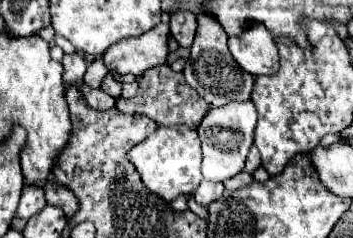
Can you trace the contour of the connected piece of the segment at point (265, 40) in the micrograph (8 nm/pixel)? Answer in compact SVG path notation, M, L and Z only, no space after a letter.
M253 25L243 37L229 39L229 51L233 59L253 77L275 75L279 69L277 45L271 33L263 25Z

